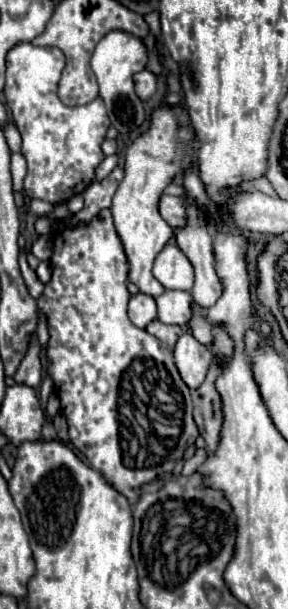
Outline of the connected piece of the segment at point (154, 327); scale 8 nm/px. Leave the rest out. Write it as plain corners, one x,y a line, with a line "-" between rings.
159,319
151,321
151,323
145,327
145,331
151,333
151,335
155,335
159,341
163,341
163,343
167,345
167,349
173,349
173,345
175,345
175,341
179,339
179,335
183,335
183,329
181,329
179,325
165,325
165,323
161,323

